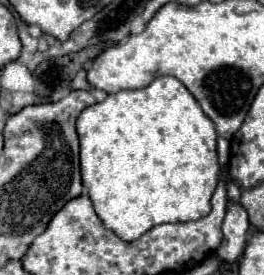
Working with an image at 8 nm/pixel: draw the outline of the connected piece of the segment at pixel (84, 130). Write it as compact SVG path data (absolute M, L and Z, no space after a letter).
M156 77L144 89L118 91L106 101L86 107L76 121L80 135L80 172L102 223L124 241L136 241L154 225L194 221L210 213L210 197L218 183L214 123L202 113L198 101L174 77Z

